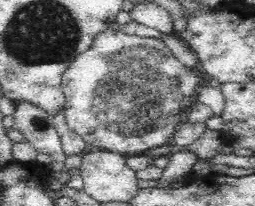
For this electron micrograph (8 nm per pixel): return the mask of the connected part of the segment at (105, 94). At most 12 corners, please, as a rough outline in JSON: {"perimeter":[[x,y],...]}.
{"perimeter":[[109,26],[63,76],[69,128],[172,146],[204,84],[159,37]]}

